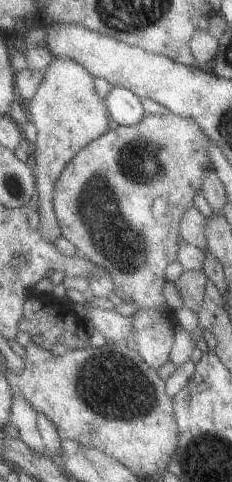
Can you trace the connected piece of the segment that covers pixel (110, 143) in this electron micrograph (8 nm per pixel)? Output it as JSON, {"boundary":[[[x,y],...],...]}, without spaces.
{"boundary":[[[145,113],[139,123],[131,127],[109,129],[99,139],[83,147],[67,163],[67,167],[63,167],[53,189],[53,211],[61,237],[65,237],[83,259],[89,259],[111,277],[115,283],[113,293],[121,297],[121,301],[135,303],[139,307],[139,313],[133,315],[133,349],[155,371],[169,361],[169,351],[175,343],[175,321],[157,315],[157,311],[165,305],[161,297],[165,267],[175,261],[183,211],[193,205],[191,197],[201,189],[203,173],[207,167],[211,167],[205,147],[207,135],[191,119],[173,113]]]}

